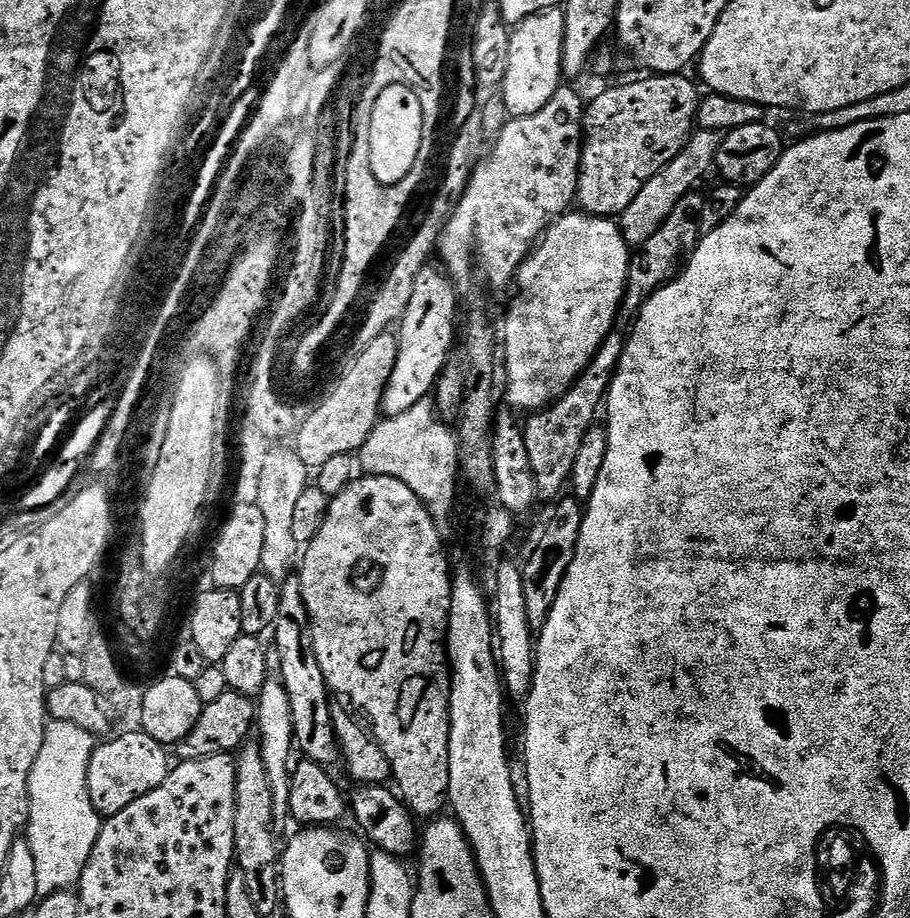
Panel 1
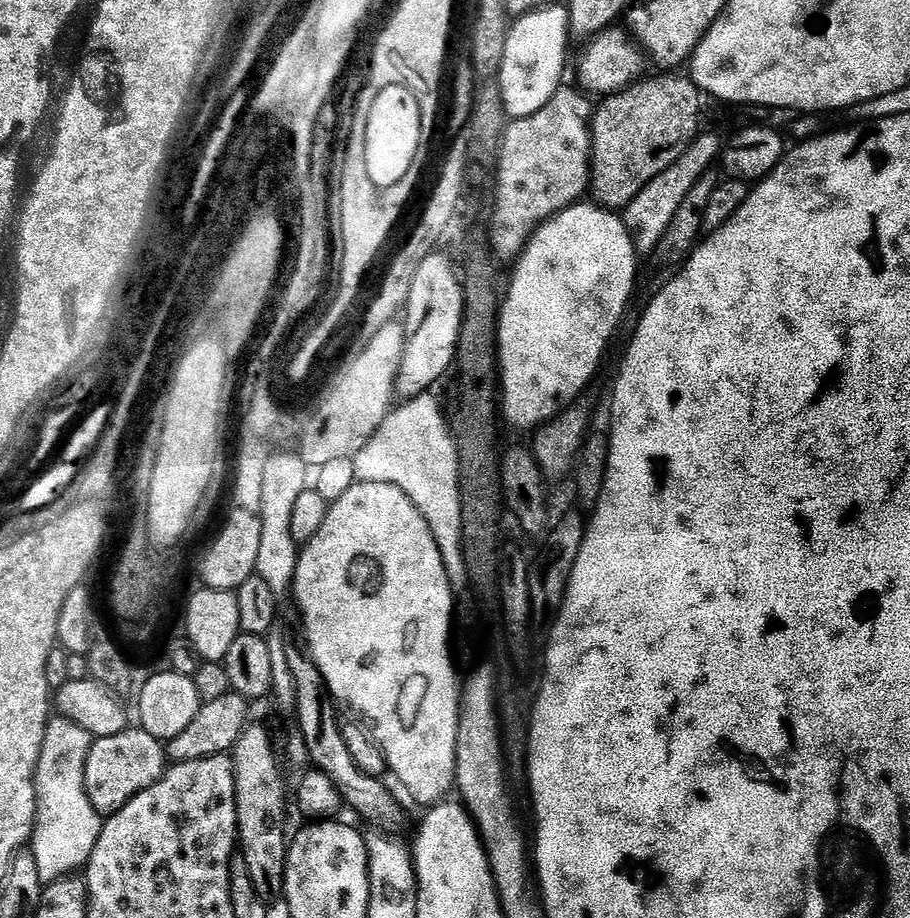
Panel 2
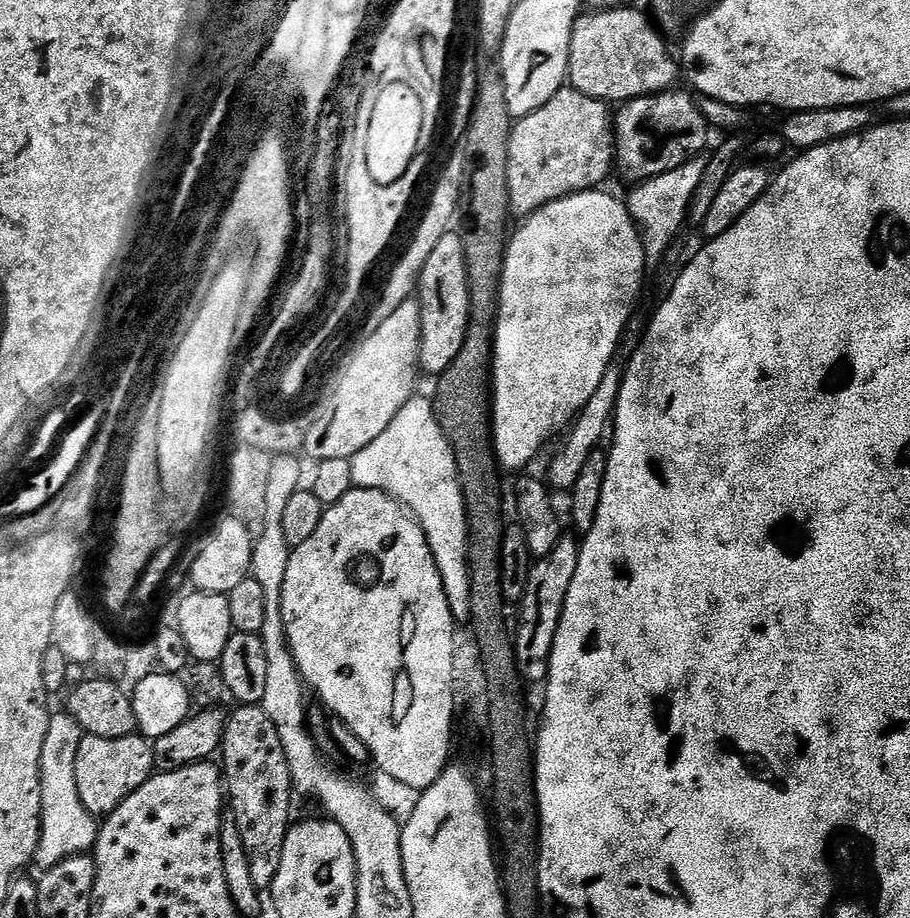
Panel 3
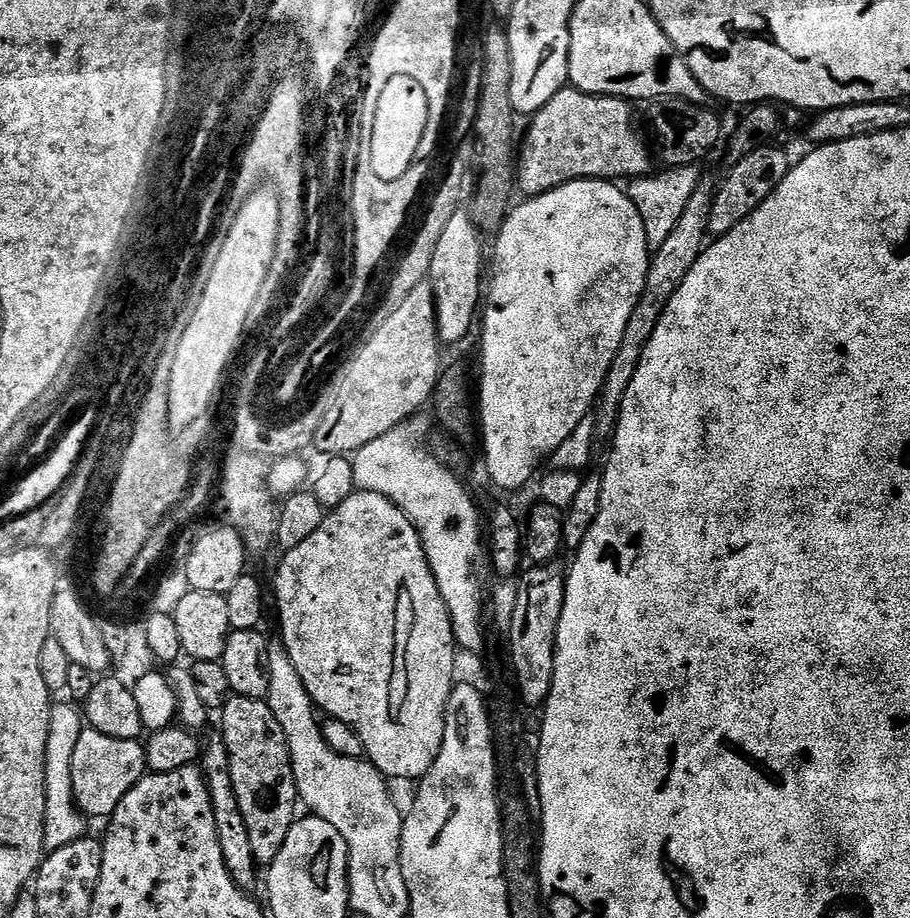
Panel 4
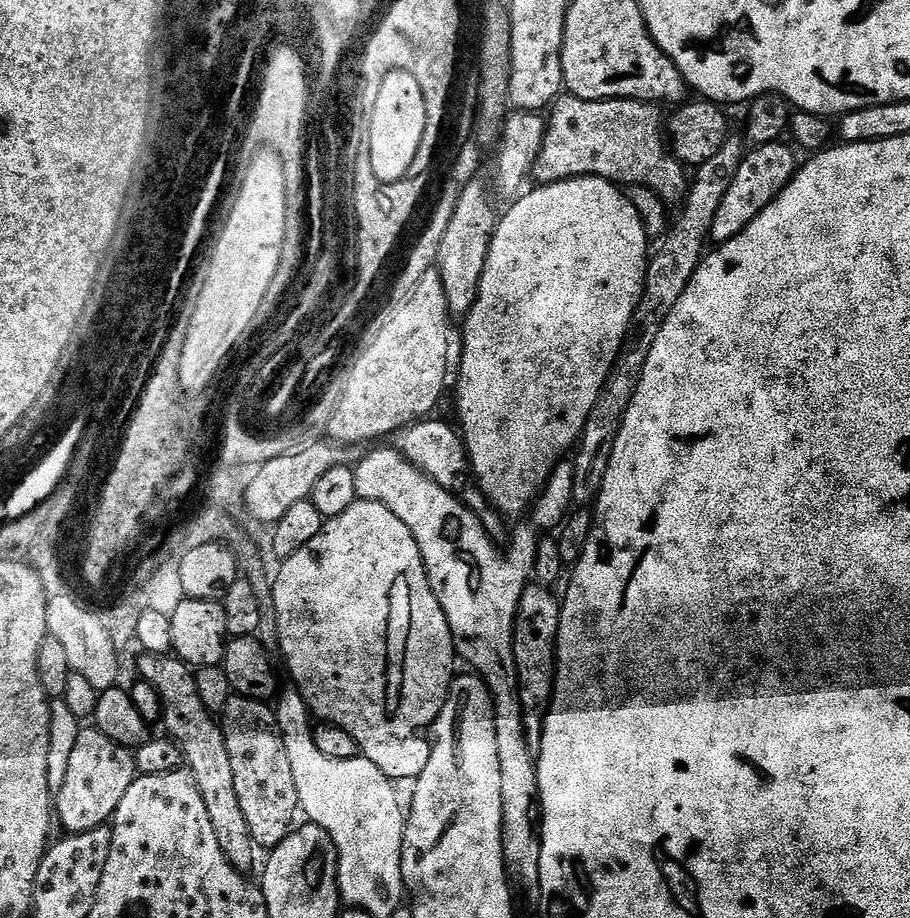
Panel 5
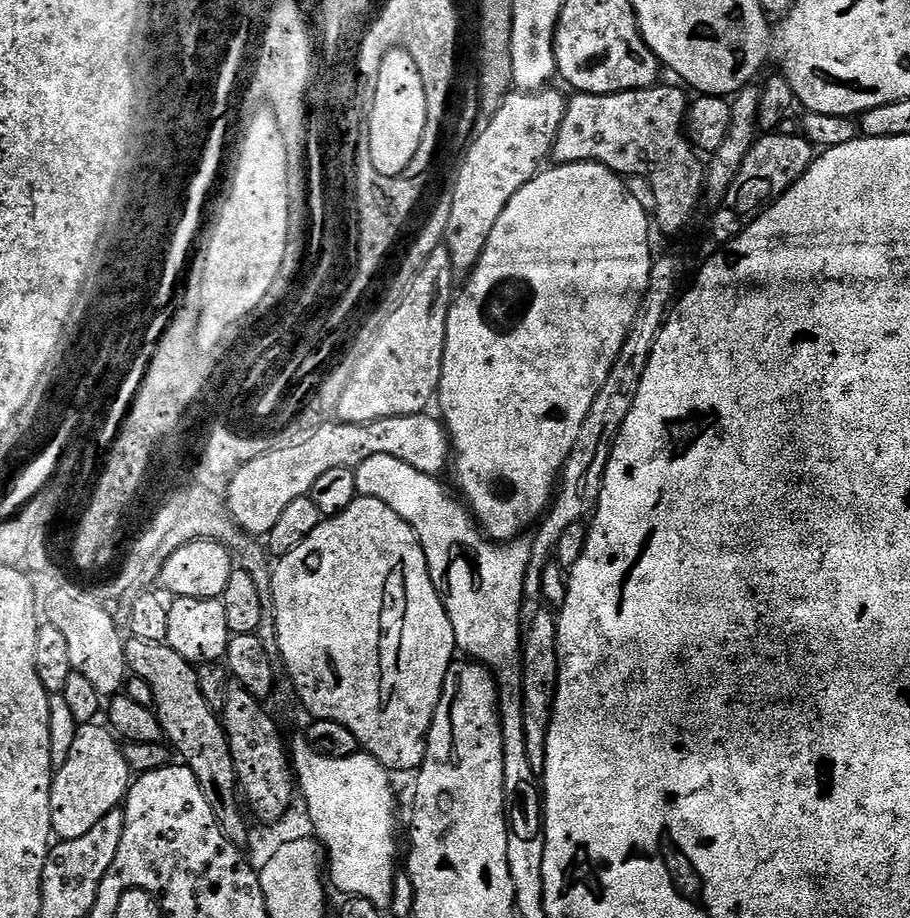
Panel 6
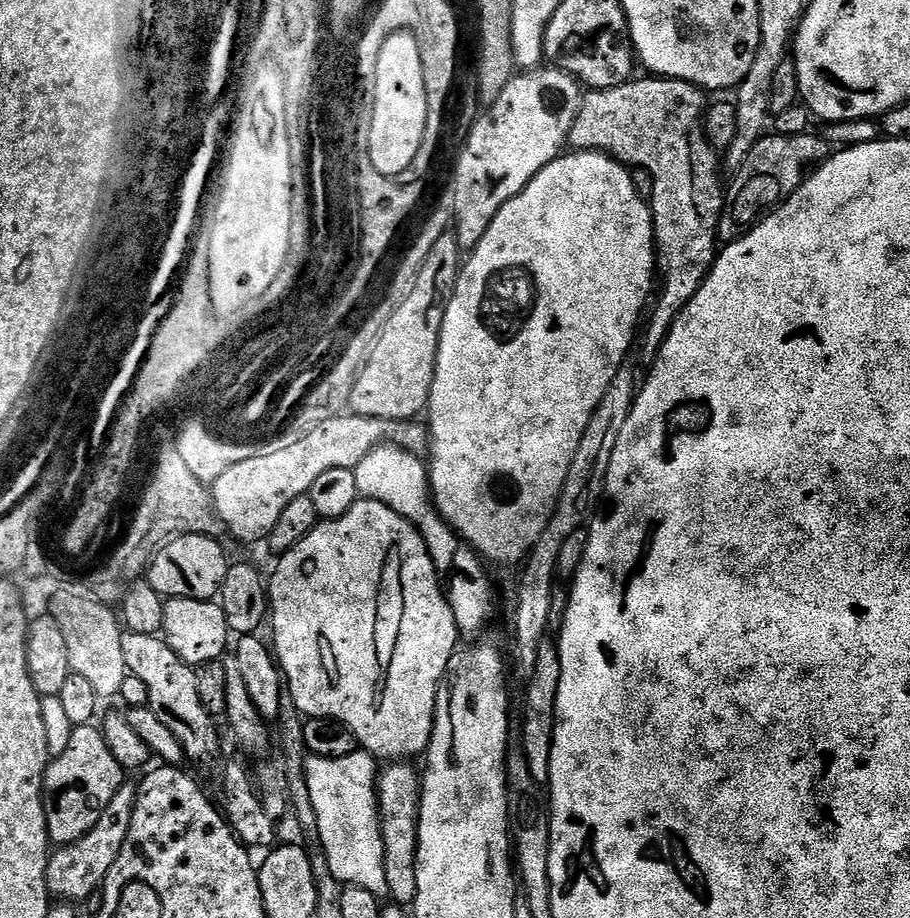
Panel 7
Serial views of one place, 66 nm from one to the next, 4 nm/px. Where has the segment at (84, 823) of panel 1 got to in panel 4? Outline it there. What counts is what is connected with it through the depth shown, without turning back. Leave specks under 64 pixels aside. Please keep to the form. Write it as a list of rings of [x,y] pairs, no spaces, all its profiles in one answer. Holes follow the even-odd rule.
[[[53,703],[50,714],[50,738],[46,738],[44,846],[48,852],[62,850],[62,846],[70,846],[70,842],[78,842],[86,834],[86,817],[74,798],[74,749],[78,746],[78,738],[82,738],[86,721],[79,707],[68,704]]]

